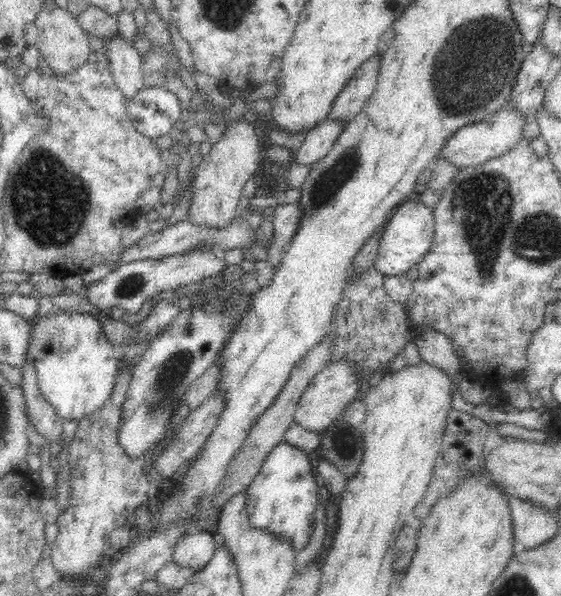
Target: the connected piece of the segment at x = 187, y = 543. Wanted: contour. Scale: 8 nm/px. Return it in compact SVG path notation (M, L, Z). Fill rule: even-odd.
M207 531L189 532L185 534L175 552L172 560L184 567L192 568L194 572L205 568L211 560L214 550L213 533Z

